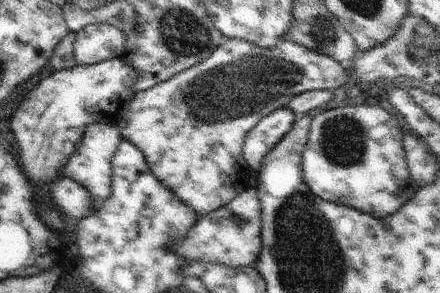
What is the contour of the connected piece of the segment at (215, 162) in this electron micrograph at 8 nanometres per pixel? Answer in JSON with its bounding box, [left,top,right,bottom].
[119,37,352,219]

